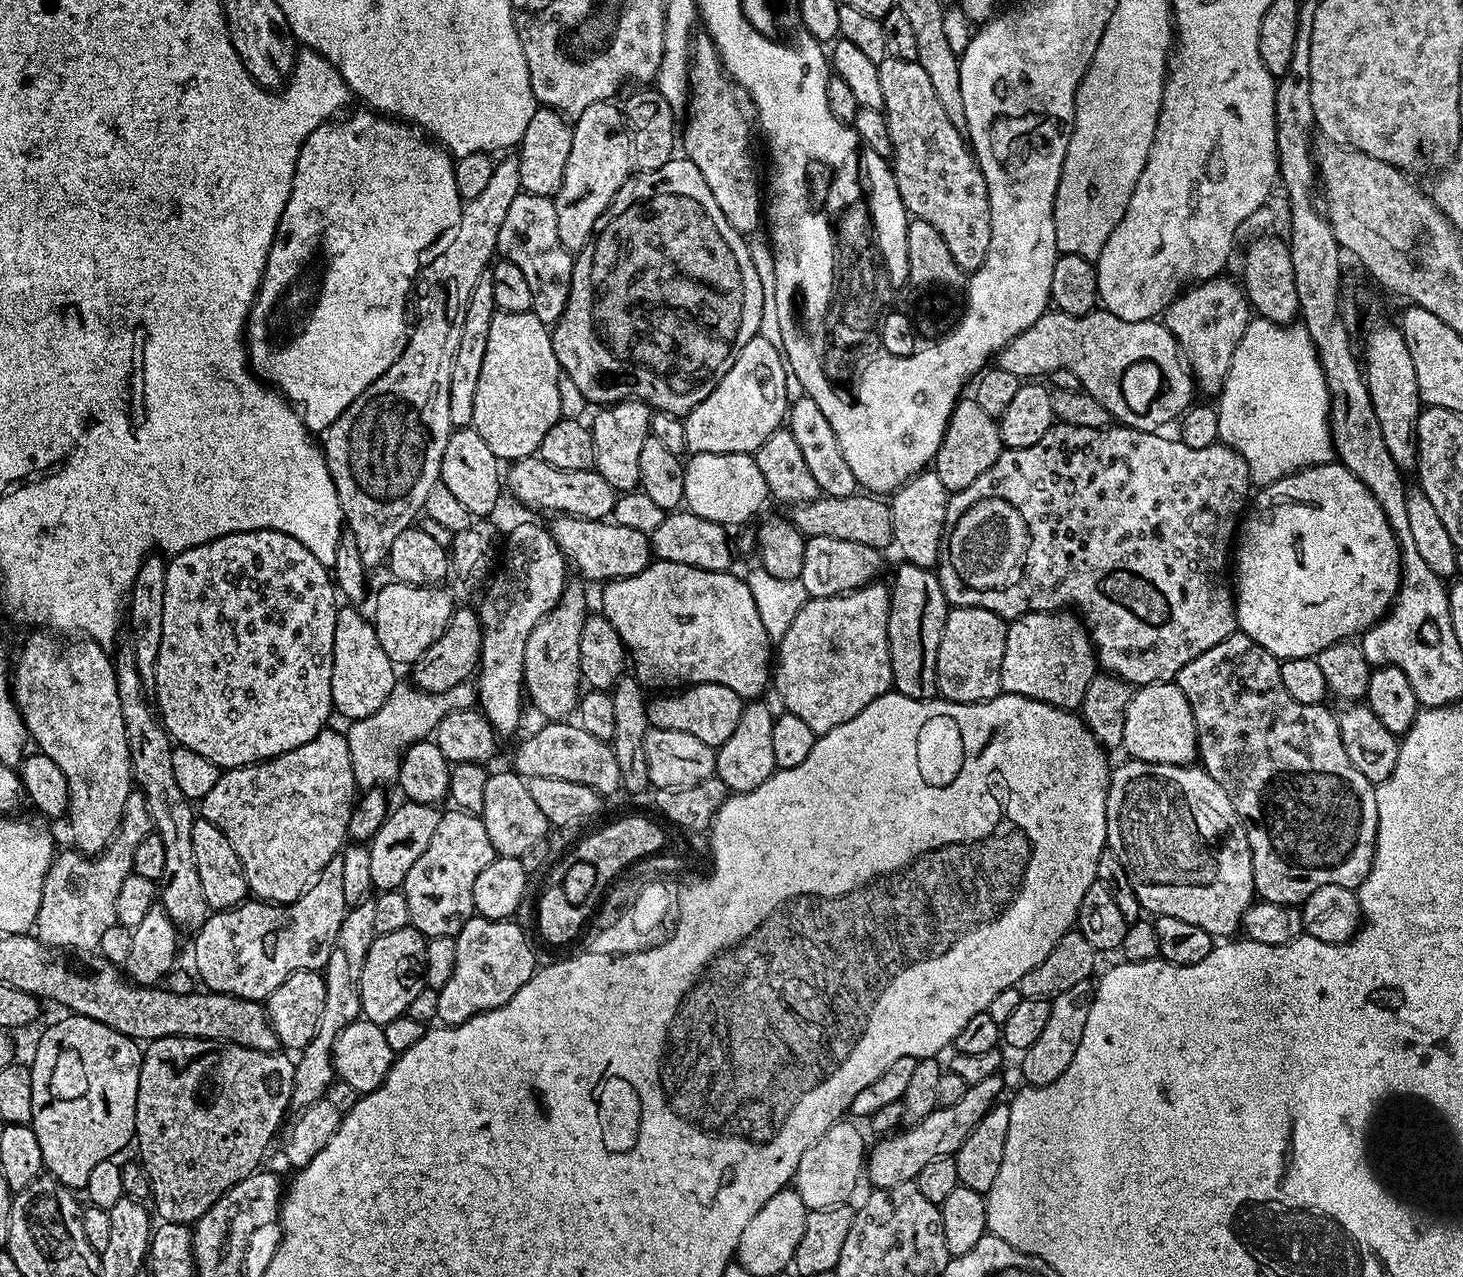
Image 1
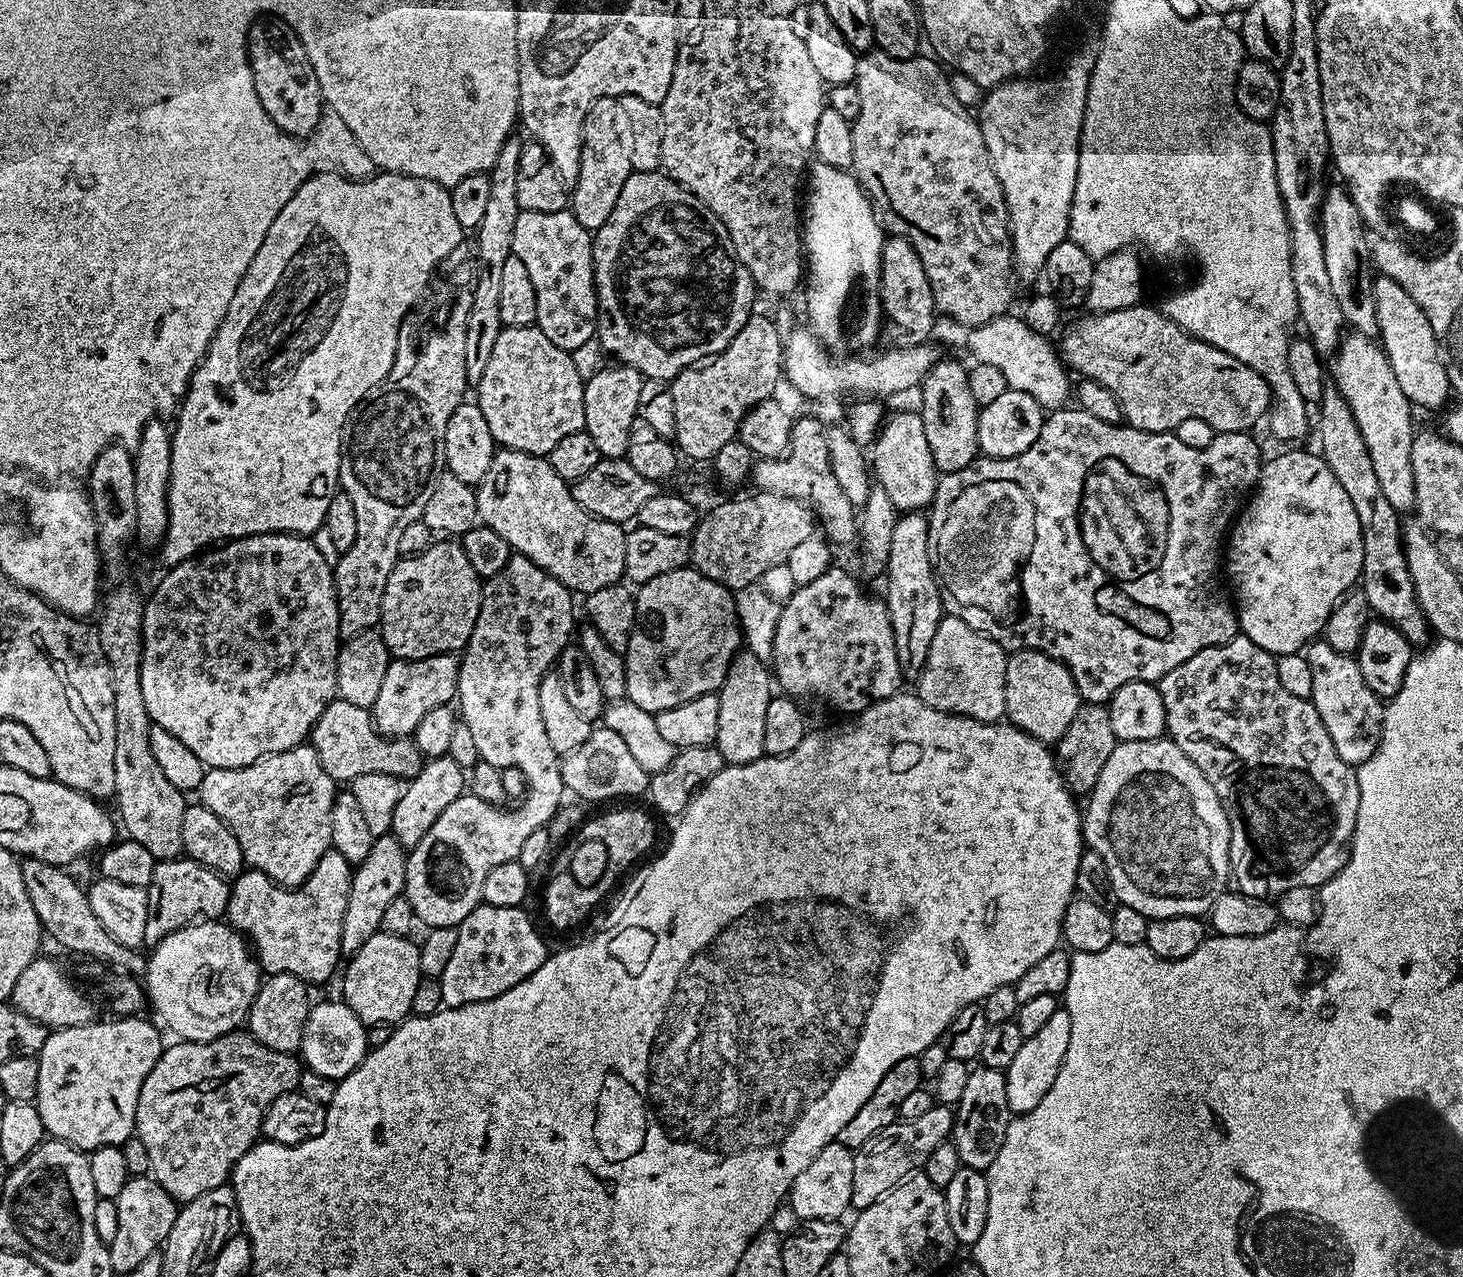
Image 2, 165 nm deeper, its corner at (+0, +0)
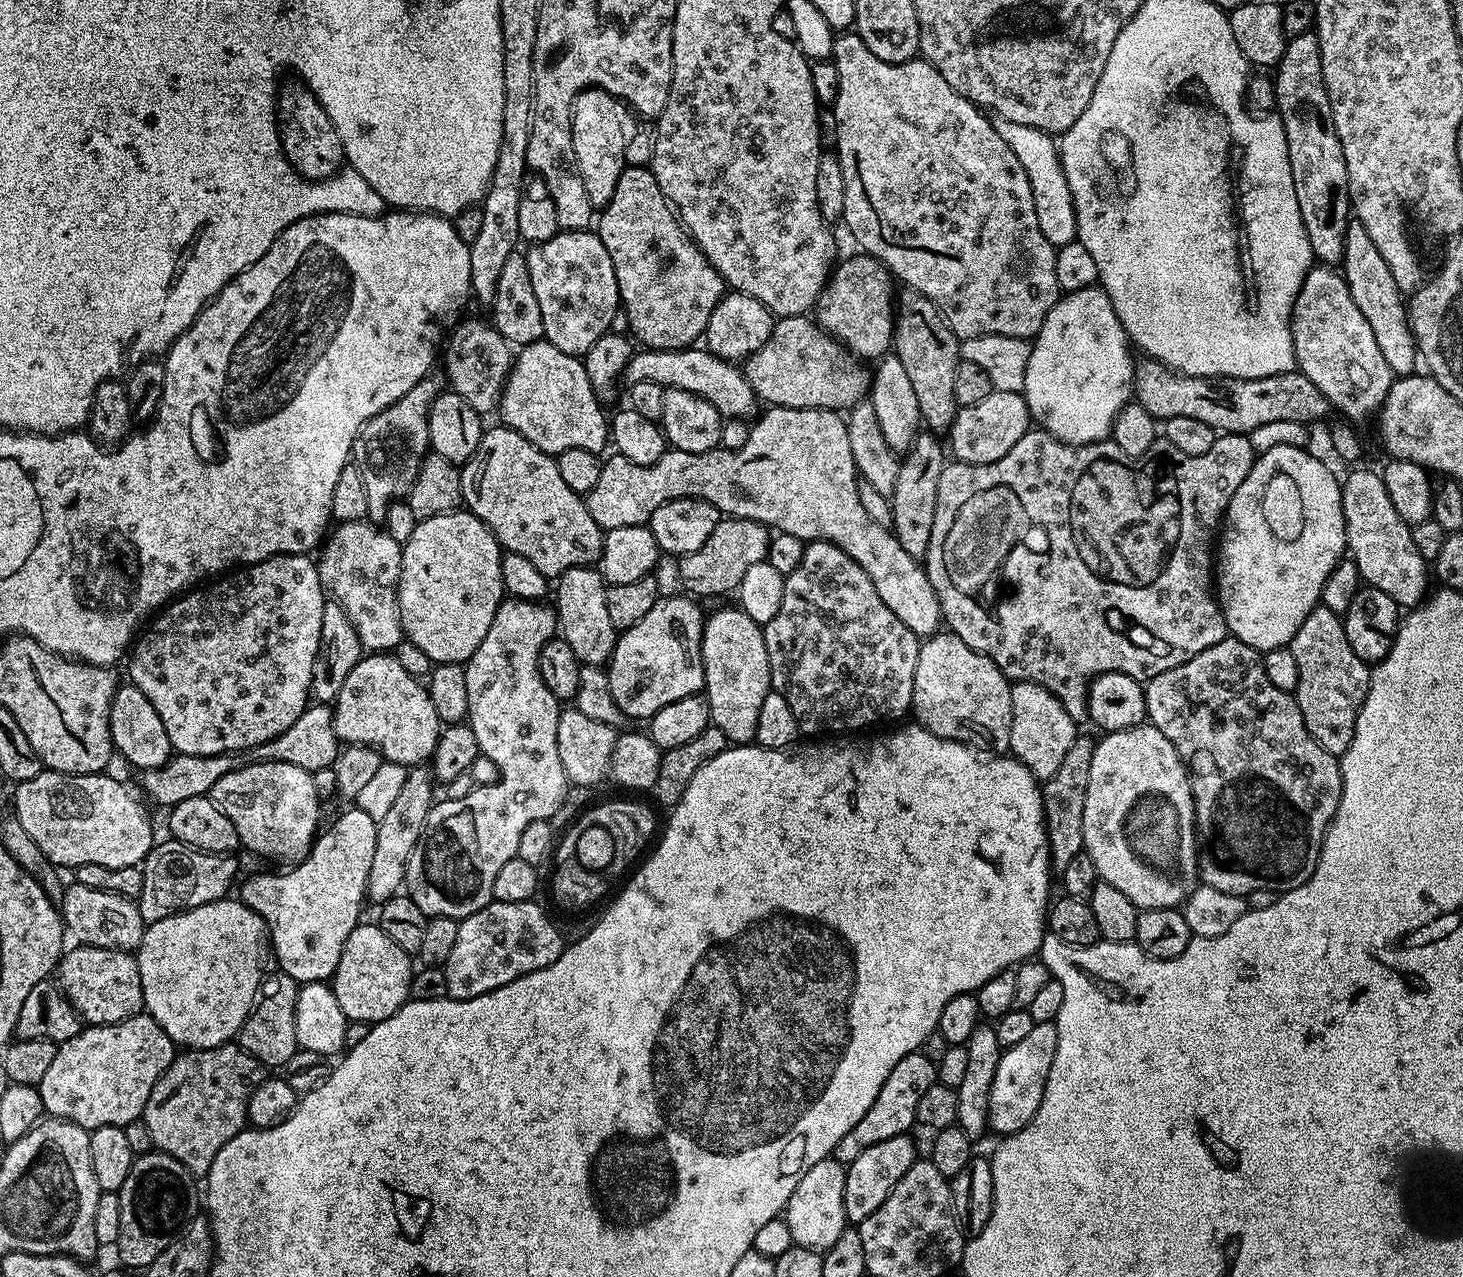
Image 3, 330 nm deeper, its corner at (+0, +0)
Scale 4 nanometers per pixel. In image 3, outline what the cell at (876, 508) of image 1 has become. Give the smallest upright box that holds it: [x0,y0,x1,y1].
[679,518,770,598]

